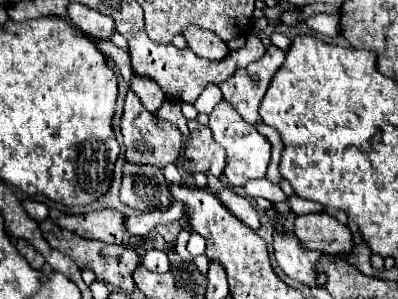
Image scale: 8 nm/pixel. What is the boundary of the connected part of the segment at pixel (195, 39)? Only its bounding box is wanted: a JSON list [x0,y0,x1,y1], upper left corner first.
[183,26,230,62]

